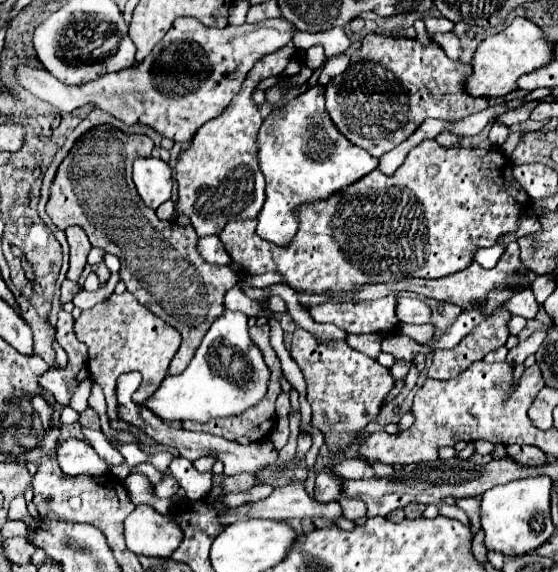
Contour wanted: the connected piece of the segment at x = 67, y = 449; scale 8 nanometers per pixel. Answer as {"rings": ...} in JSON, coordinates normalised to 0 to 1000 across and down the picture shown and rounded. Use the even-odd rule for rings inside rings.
{"rings":[[[122,767],[104,778],[100,785],[100,802],[108,820],[118,830],[179,830],[194,827],[194,813],[176,799],[176,792],[158,778],[154,771],[143,767]]]}

